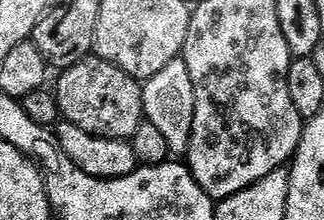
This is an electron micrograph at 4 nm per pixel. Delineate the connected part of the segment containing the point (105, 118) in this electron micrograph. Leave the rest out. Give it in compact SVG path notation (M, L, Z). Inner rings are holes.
M97 56L81 58L76 64L65 67L58 78L58 87L53 87L54 99L58 102L59 115L65 121L84 128L97 138L120 138L128 140L140 128L144 120L142 112L143 83L128 76L116 64Z

